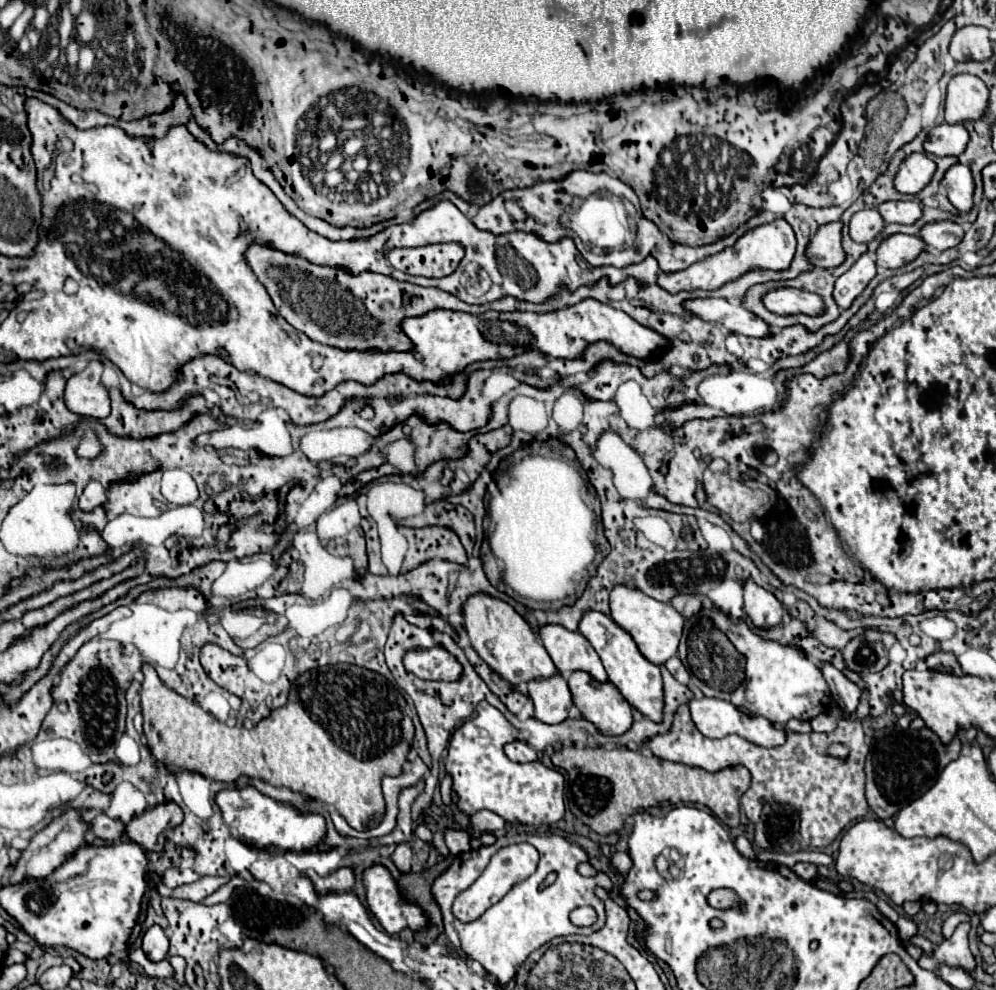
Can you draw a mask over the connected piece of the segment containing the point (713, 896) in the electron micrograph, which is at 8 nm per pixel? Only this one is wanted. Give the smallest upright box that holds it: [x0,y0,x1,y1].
[707,889,743,909]

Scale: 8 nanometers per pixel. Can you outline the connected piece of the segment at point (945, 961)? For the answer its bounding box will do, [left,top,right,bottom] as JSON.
[919,923,975,973]

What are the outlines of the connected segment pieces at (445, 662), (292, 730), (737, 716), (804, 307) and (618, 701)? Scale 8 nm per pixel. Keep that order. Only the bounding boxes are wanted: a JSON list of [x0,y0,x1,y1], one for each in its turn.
[[403,649,461,679],[143,663,415,831],[689,697,787,747],[765,289,825,315],[567,671,633,737]]

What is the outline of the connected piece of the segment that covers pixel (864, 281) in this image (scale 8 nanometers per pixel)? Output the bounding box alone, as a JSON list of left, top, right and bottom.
[833,255,877,309]

